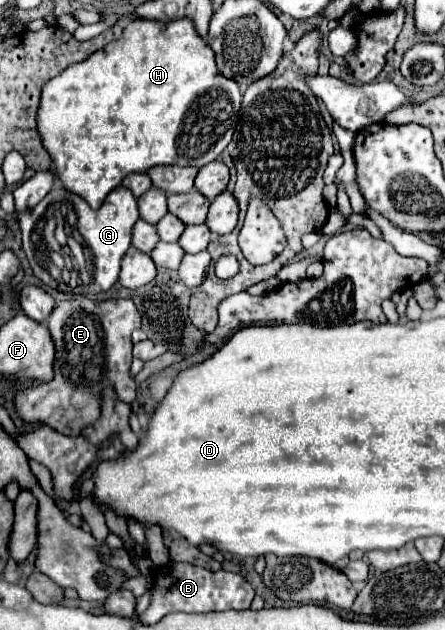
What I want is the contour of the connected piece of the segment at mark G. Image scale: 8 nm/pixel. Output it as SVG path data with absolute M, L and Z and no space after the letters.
M118 186L116 190L112 190L112 192L108 194L108 198L104 200L104 204L102 204L100 210L92 210L92 208L86 204L86 200L82 200L80 196L76 196L76 194L72 194L72 192L64 190L64 188L54 188L36 208L24 212L24 214L20 216L24 252L26 252L26 258L28 258L30 266L32 266L32 270L34 270L34 276L36 276L38 280L42 280L42 282L52 282L52 276L40 272L40 270L44 270L44 268L40 268L38 262L36 262L36 256L34 256L36 250L34 250L32 240L30 240L30 234L32 234L32 230L34 230L36 222L38 222L40 218L44 218L46 208L52 206L52 204L56 204L56 202L70 202L70 204L74 206L74 212L76 212L76 216L78 216L78 232L82 234L86 246L88 246L90 252L94 254L95 273L94 282L90 284L90 292L106 292L106 290L110 290L112 284L118 280L120 262L122 262L122 256L126 254L126 250L130 248L132 226L134 226L136 220L138 220L138 206L136 206L134 194L132 194L128 188Z

